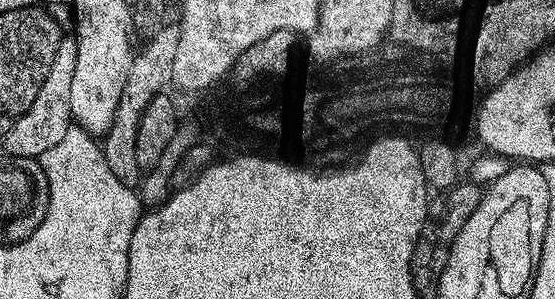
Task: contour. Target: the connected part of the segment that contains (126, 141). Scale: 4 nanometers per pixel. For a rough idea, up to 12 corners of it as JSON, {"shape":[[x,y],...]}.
{"shape":[[163,25],[128,68],[100,142],[116,180],[140,178],[136,132],[170,82],[177,25]]}

